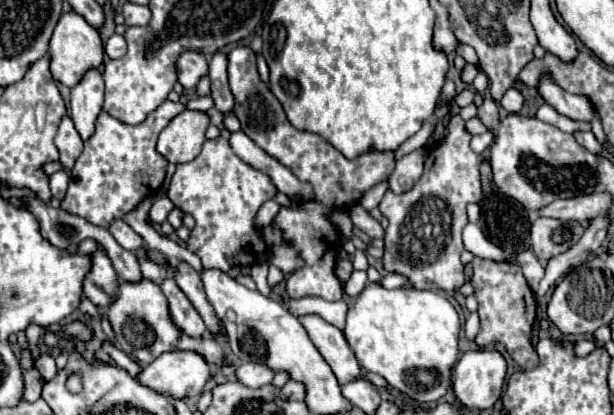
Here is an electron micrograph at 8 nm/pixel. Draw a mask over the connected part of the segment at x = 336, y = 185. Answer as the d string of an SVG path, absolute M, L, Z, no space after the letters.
M239 45L229 51L229 87L235 97L233 113L241 123L241 131L265 153L289 167L297 179L309 181L313 187L311 199L293 197L291 207L281 207L273 219L273 225L283 231L287 245L293 247L303 259L303 267L295 269L285 279L287 297L321 297L325 301L339 301L343 297L343 283L335 275L335 261L337 251L341 249L341 235L337 225L331 221L331 215L335 211L349 211L357 201L361 201L365 191L381 181L387 181L395 169L395 153L371 149L355 159L347 159L335 151L321 135L295 129L287 121L279 99L273 95L269 85L261 81L251 47Z

